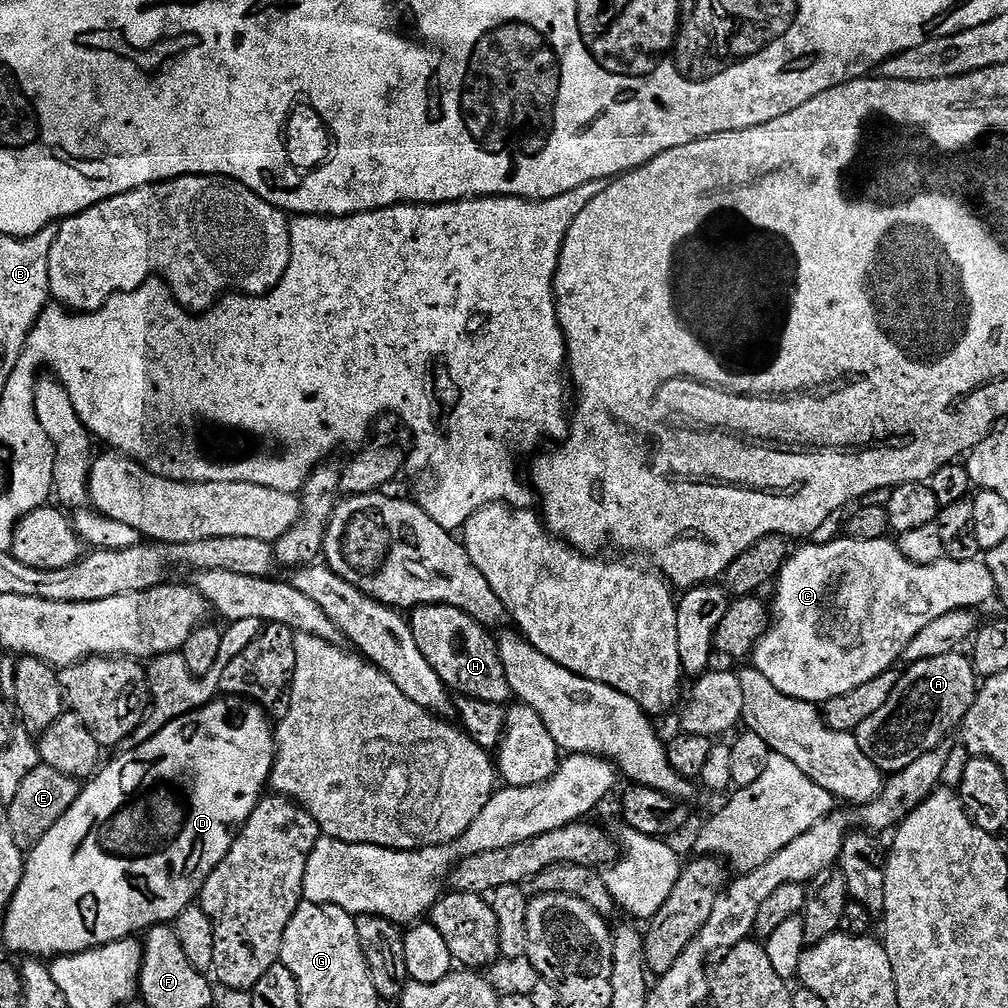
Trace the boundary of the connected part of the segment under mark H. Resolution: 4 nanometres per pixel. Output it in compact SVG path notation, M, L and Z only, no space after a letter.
M424 604L411 609L410 623L418 650L422 650L426 662L434 666L434 674L438 674L453 693L501 706L513 699L493 633L470 618L470 614L446 604Z

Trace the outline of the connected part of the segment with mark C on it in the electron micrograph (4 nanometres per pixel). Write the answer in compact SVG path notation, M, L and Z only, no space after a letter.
M843 539L828 540L825 544L808 544L805 548L798 549L797 552L795 549L787 557L779 575L774 580L774 585L776 584L776 605L771 605L768 629L764 636L757 641L755 649L750 656L754 667L762 674L766 674L766 678L770 678L770 682L774 682L774 686L778 686L778 690L782 690L782 694L817 706L823 706L827 700L834 698L838 694L850 694L850 690L858 690L858 686L862 686L865 682L870 682L870 678L878 678L878 674L889 671L895 665L892 663L896 659L899 661L903 657L905 649L908 648L908 643L925 626L930 626L930 622L934 622L934 618L942 618L942 614L950 614L951 612L979 609L979 604L984 604L988 599L993 599L996 596L994 578L990 574L987 563L981 562L979 559L950 560L945 558L933 564L915 564L906 558L906 554L902 554L900 545L895 539Z

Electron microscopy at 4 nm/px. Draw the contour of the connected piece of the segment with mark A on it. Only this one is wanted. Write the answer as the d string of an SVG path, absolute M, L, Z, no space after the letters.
M957 650L908 664L900 672L900 680L890 698L856 728L854 735L858 746L862 746L862 754L878 765L881 772L902 771L910 762L922 758L922 754L941 747L944 739L963 725L970 706L976 701L978 677L971 659L962 653Z

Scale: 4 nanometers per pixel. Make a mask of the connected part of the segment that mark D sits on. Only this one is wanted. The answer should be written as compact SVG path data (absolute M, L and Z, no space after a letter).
M216 698L202 708L170 721L160 733L154 734L141 745L129 747L129 752L122 753L117 760L112 760L109 764L107 761L81 787L80 797L76 799L74 806L70 806L70 810L66 810L66 814L62 814L62 818L58 818L58 822L54 822L54 826L50 826L45 836L27 853L22 882L18 882L18 890L14 890L14 898L2 921L4 944L9 948L7 951L21 952L21 957L24 958L73 956L91 948L106 946L110 942L147 933L149 928L157 928L160 924L171 925L176 921L178 914L182 914L182 910L190 907L199 897L206 878L216 869L218 862L226 858L237 834L269 787L272 768L276 765L276 737L273 721L268 721L268 716L265 709L247 698Z

